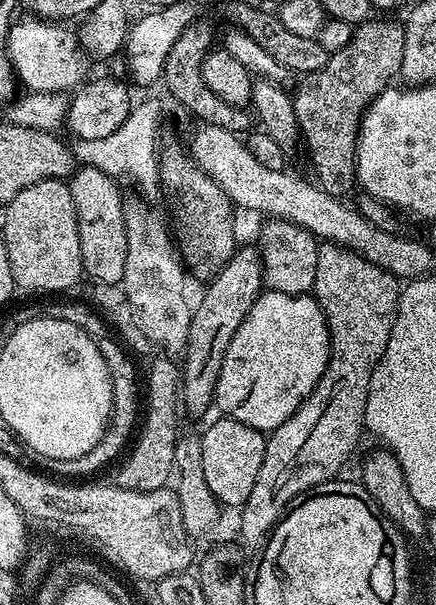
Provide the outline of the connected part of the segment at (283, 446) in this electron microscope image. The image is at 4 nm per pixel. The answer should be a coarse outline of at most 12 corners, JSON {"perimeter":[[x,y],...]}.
{"perimeter":[[318,245],[328,366],[266,436],[247,549],[335,479],[364,436],[400,281]]}

